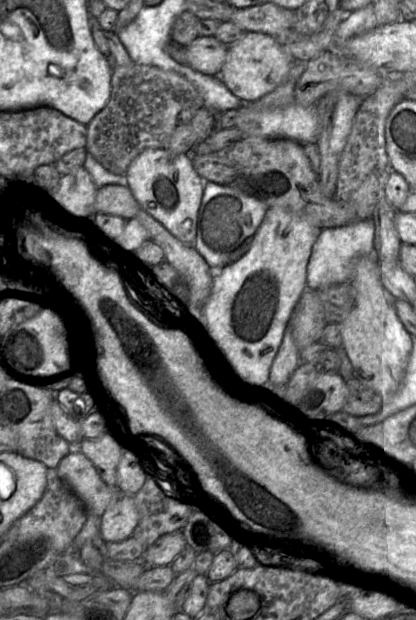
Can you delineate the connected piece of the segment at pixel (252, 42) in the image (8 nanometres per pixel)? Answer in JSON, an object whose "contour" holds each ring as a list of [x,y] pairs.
{"contour":[[[246,32],[238,42],[227,47],[219,77],[243,103],[254,103],[275,90],[287,77],[293,62],[275,37],[260,32]]]}

